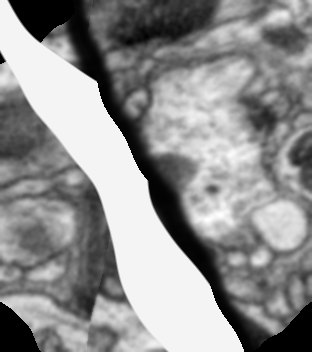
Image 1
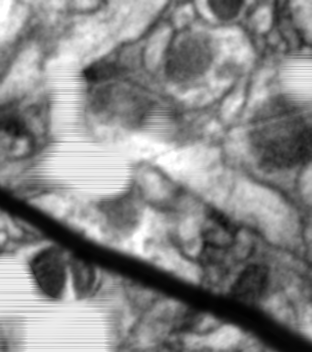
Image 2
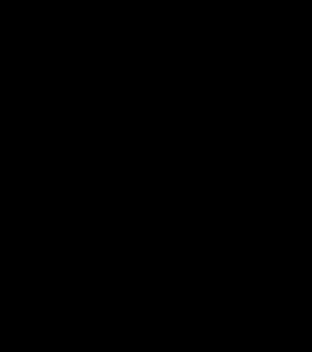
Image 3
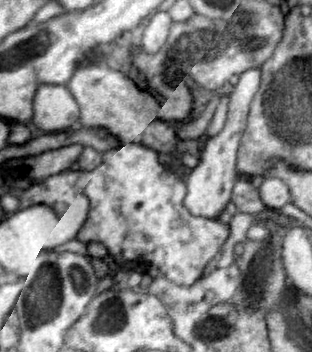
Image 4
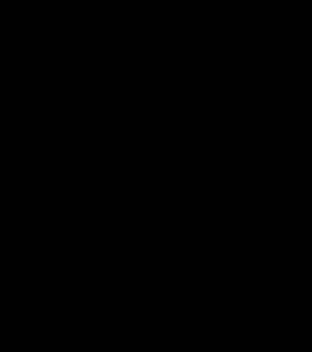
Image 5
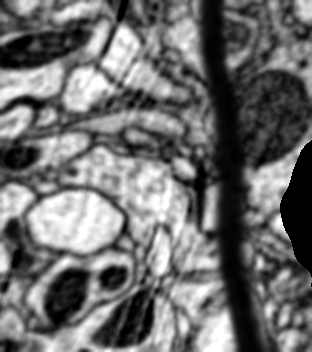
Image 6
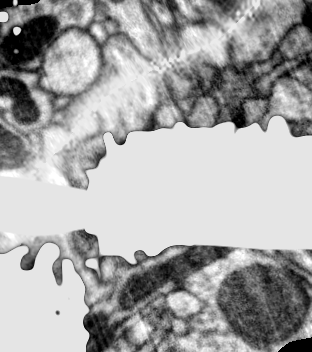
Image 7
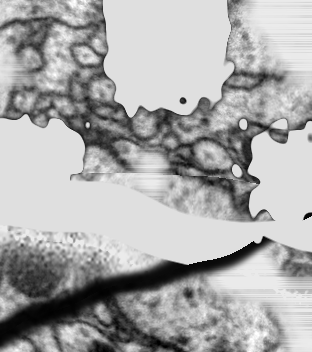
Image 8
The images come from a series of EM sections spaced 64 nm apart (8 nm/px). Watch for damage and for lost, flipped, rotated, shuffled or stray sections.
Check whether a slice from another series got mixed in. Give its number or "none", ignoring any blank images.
8

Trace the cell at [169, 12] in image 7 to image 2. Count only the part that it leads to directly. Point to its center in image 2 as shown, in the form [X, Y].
[21, 149]

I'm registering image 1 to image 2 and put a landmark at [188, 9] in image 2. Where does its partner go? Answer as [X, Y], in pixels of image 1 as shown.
[0, 275]

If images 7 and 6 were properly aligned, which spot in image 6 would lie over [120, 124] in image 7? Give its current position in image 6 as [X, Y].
[169, 204]

